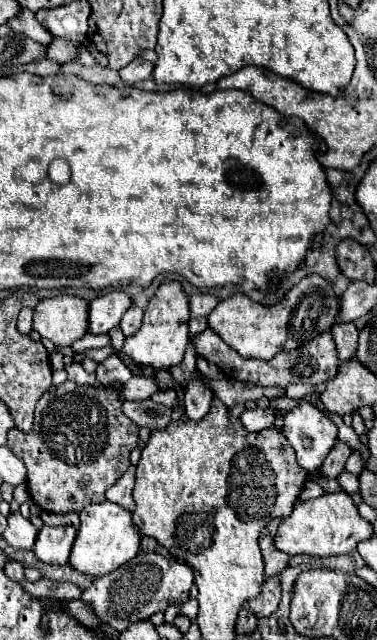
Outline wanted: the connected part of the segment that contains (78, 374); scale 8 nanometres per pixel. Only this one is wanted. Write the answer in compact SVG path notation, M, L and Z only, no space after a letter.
M79 363L67 365L65 367L65 373L67 373L67 379L69 381L75 381L77 385L97 385L95 383L95 373L85 373Z

